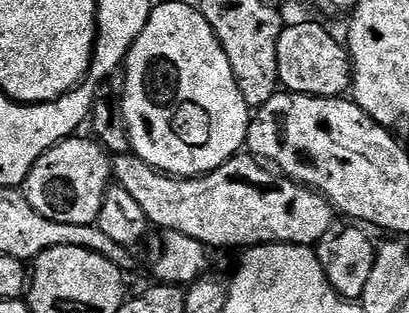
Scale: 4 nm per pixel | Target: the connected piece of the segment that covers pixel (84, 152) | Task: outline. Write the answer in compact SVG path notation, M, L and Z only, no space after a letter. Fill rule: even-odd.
M70 137L62 139L60 143L50 147L35 161L35 165L29 171L29 177L23 184L25 199L43 217L51 221L63 221L67 225L96 224L105 191L111 186L111 159L104 147L92 138L77 139Z

